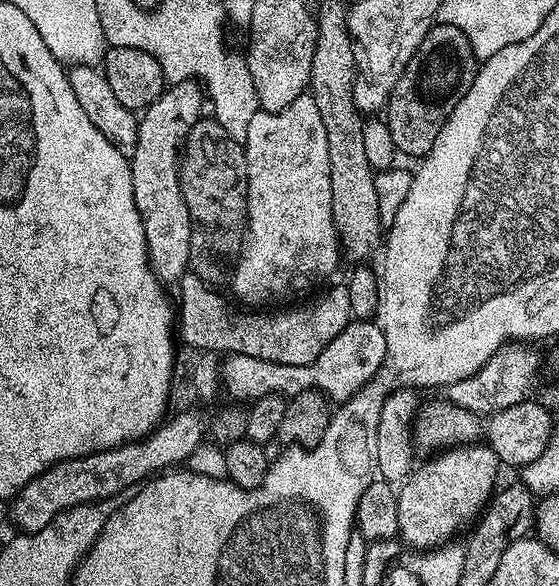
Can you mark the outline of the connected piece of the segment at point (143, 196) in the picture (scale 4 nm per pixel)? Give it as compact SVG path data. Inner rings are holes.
M179 80L171 85L164 89L158 102L142 111L137 128L137 148L129 156L133 200L137 204L145 232L147 260L159 281L164 284L178 283L189 270L191 217L181 196L179 159L183 142L205 114L205 91L198 81Z

